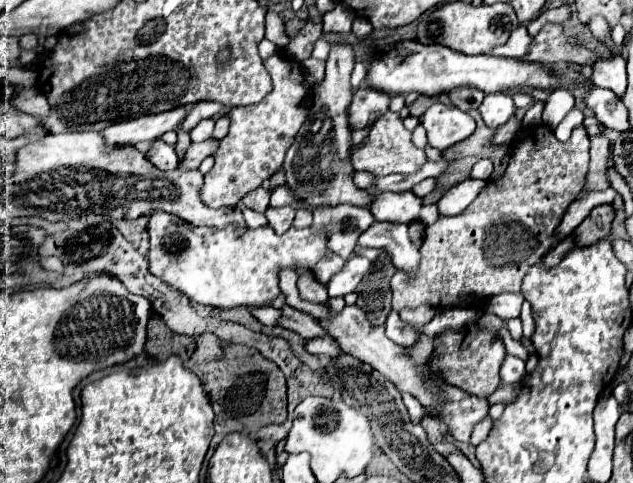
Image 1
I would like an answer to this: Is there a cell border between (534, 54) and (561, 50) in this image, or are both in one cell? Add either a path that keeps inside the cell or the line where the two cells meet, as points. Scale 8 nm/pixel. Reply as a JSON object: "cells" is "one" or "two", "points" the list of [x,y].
{"cells":"one","points":[[538,54]]}

